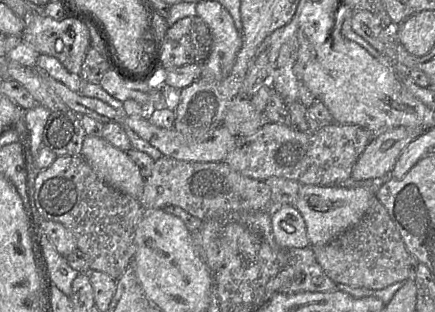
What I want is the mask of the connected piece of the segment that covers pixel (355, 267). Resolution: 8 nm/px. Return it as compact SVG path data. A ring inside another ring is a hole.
M374 195L370 205L361 220L339 234L332 241L324 245L310 245L316 260L324 273L336 284L347 284L353 287L381 290L396 282L407 281L409 276L409 257L401 235L390 218L384 205Z

